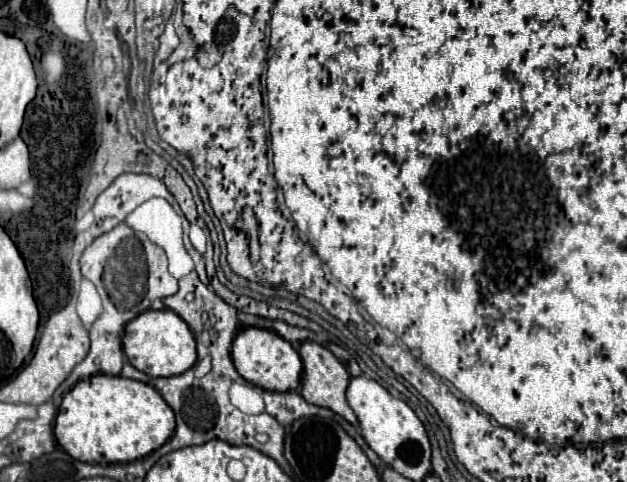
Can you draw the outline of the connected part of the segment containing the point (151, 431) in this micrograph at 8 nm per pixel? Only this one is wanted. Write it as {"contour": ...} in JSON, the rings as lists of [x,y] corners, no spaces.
{"contour":[[[92,375],[78,381],[62,399],[54,435],[58,445],[74,459],[86,463],[130,463],[160,445],[174,433],[174,413],[160,393],[122,375]]]}

